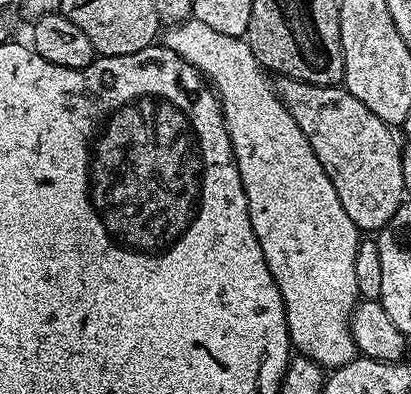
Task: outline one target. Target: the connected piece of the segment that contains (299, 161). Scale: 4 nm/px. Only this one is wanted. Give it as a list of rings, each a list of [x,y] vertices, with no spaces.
[[[194,19],[172,24],[168,29],[171,30],[165,38],[167,48],[203,74],[223,106],[223,122],[227,125],[245,199],[249,203],[251,226],[257,235],[257,243],[261,243],[265,263],[281,291],[294,352],[313,359],[324,370],[339,369],[357,356],[351,334],[351,313],[360,300],[355,268],[361,231],[353,219],[349,219],[349,211],[341,207],[337,187],[333,187],[309,139],[305,139],[301,127],[297,127],[293,115],[289,115],[285,103],[275,92],[272,78],[253,55],[246,40],[221,35],[221,31],[213,31],[213,27]]]

